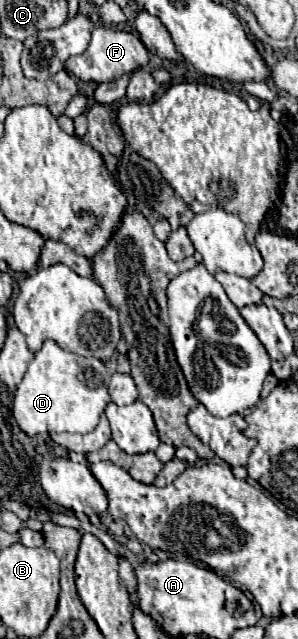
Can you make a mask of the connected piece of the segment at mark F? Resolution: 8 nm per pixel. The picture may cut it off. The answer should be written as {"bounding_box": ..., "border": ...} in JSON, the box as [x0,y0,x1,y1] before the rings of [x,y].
{"bounding_box":[66,26,148,82],"border":[[[98,26],[92,30],[92,40],[80,56],[72,56],[66,60],[66,72],[74,74],[82,82],[110,82],[126,72],[134,72],[148,64],[148,50],[140,42],[138,36],[130,32],[122,32],[108,26]]]}

